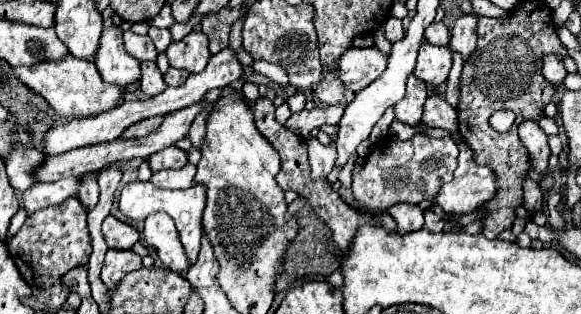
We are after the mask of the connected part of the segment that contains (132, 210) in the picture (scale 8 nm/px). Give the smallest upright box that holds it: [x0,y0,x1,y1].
[119,182,207,264]

